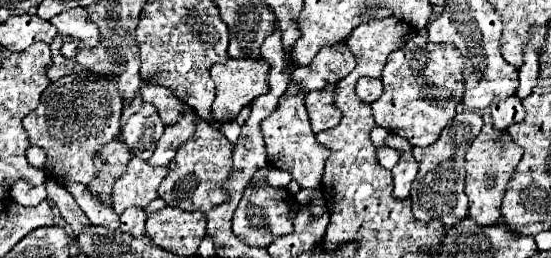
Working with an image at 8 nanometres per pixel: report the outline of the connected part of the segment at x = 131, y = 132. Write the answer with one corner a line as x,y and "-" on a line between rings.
142,103
140,111
134,113
122,127
122,139
130,147
132,155
148,161
156,149
158,139
164,133
164,123
152,103

